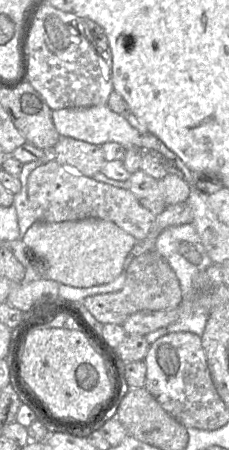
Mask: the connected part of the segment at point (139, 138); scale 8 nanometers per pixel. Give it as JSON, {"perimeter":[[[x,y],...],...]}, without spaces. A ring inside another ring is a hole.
{"perimeter":[[[106,104],[90,107],[56,109],[52,111],[52,121],[60,136],[71,137],[99,146],[106,142],[115,142],[122,145],[126,150],[135,150],[141,155],[149,154],[160,162],[167,174],[177,175],[190,186],[193,186],[193,172],[175,153],[150,132],[141,133],[133,128],[125,117],[113,112]]]}

